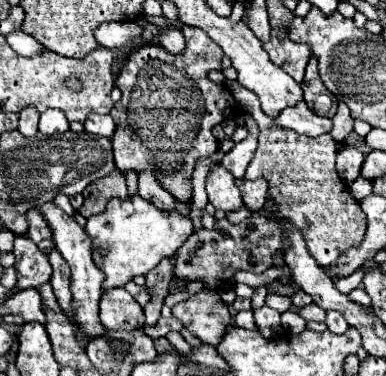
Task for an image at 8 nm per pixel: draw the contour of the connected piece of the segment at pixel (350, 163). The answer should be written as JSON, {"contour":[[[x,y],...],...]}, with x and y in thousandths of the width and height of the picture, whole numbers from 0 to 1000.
{"contour":[[[891,380],[891,396],[876,402],[876,423],[870,423],[870,455],[881,460],[881,476],[896,481],[896,492],[907,492],[912,481],[922,481],[933,471],[933,449],[943,434],[943,412],[933,407],[933,396]]]}

